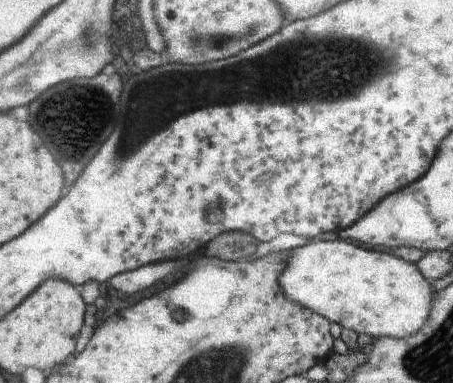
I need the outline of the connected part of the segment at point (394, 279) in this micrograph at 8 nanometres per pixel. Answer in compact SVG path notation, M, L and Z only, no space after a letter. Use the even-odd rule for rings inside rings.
M344 240L310 241L305 246L286 252L287 266L279 277L286 297L297 301L332 323L344 329L352 329L358 335L366 334L375 340L381 337L404 339L416 333L429 316L434 289L416 264L388 254L357 247Z

